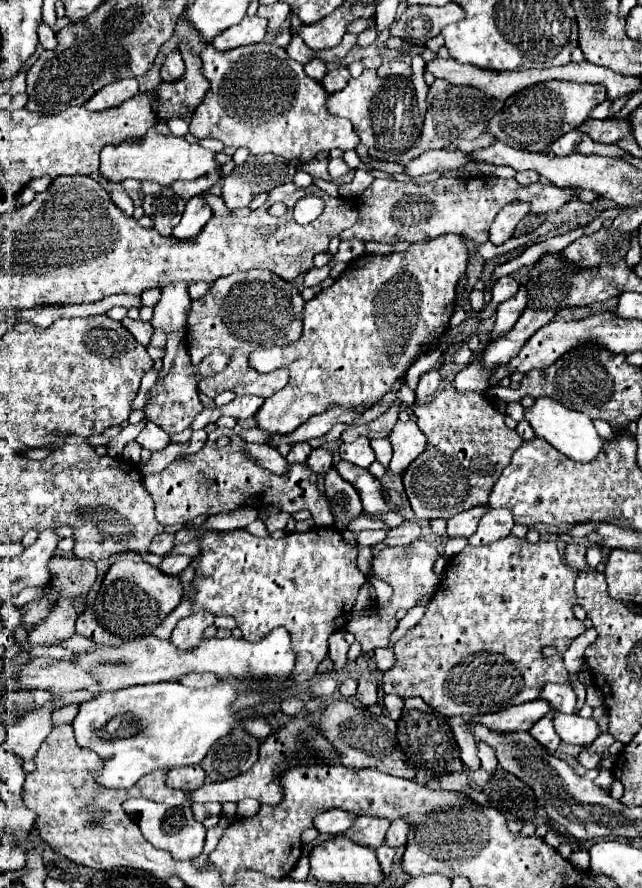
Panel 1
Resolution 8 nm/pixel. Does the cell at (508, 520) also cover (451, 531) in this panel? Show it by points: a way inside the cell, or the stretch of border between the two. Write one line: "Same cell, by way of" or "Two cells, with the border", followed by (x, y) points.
Two cells, with the border (468, 538), (470, 537), (470, 535), (473, 535), (476, 532), (480, 519), (488, 512), (489, 508)

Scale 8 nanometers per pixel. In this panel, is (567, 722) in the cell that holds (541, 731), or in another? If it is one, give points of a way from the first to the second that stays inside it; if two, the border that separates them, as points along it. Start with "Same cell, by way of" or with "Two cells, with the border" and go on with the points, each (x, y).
Two cells, with the border (553, 714), (554, 729), (556, 730), (556, 733), (558, 733), (558, 735), (560, 736), (561, 741)

